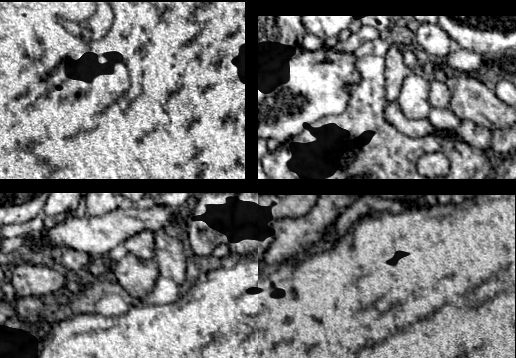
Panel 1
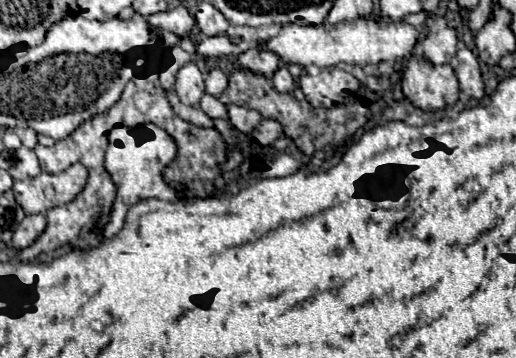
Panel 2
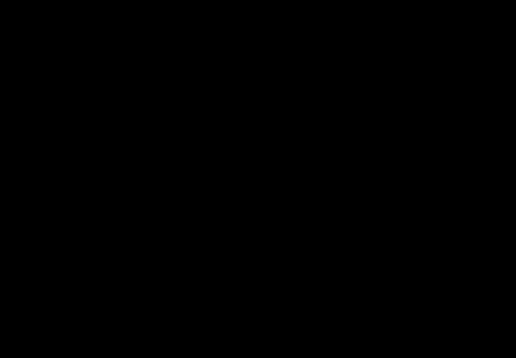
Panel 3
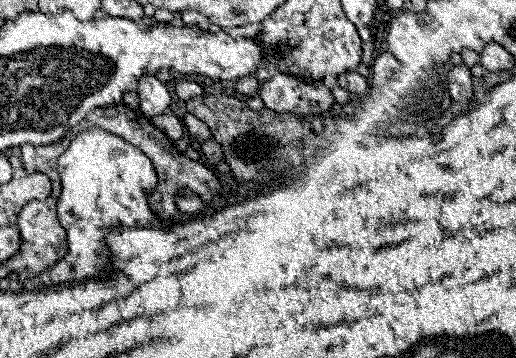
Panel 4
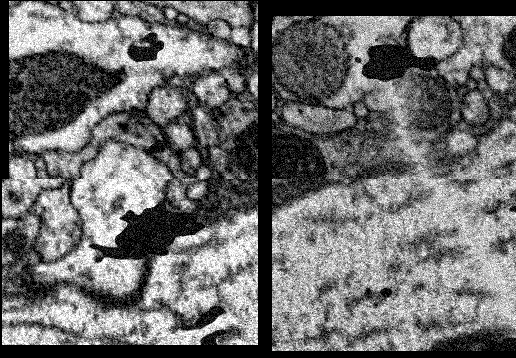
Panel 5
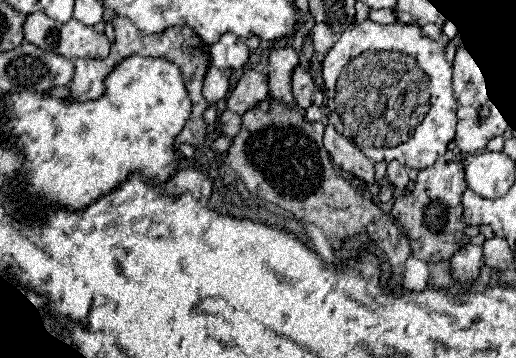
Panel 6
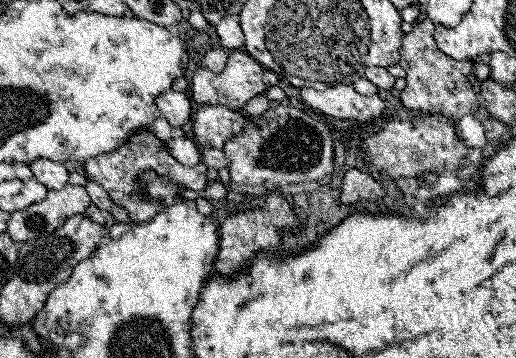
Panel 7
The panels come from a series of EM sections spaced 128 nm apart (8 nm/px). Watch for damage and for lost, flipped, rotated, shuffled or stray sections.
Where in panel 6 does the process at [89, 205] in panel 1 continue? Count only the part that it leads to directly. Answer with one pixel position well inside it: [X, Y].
[472, 92]

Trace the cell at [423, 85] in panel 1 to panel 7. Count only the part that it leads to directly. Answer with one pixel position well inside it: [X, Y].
[175, 106]

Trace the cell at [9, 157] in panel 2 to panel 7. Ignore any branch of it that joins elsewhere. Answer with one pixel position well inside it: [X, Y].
[53, 175]

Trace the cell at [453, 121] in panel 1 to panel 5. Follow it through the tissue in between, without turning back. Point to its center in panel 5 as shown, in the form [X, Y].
[180, 137]

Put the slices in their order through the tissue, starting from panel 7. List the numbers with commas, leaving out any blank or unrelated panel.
7, 6, 5, 4, 2, 1

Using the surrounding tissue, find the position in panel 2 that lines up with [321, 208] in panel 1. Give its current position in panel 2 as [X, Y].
[96, 189]

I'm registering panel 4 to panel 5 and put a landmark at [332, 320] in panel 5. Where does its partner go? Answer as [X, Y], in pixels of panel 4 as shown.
[321, 317]

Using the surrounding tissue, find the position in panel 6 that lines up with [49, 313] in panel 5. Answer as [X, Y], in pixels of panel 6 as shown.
[4, 145]

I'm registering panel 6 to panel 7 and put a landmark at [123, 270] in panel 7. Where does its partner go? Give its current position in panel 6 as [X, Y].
[78, 132]

